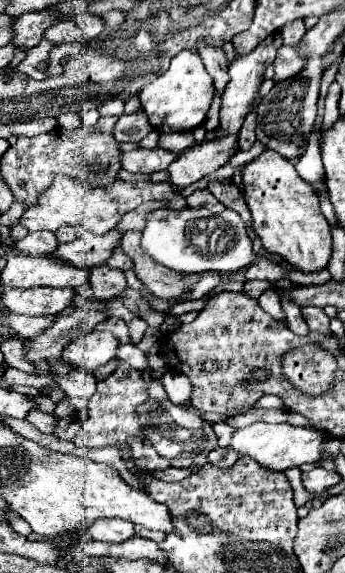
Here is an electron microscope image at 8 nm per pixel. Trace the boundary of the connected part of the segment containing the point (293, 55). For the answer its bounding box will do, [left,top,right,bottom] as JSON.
[274,46,304,82]

